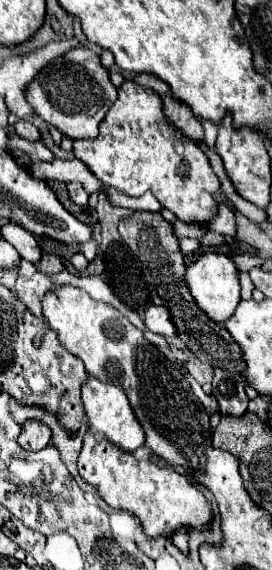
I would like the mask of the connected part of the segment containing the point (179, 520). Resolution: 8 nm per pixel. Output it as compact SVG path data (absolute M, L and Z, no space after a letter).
M87 431L79 453L79 475L93 485L111 507L133 513L149 537L171 535L171 531L181 527L203 529L211 521L211 505L187 477L173 469L159 469L159 465L151 461L139 461L133 453L119 449L107 439L97 441L91 431Z

